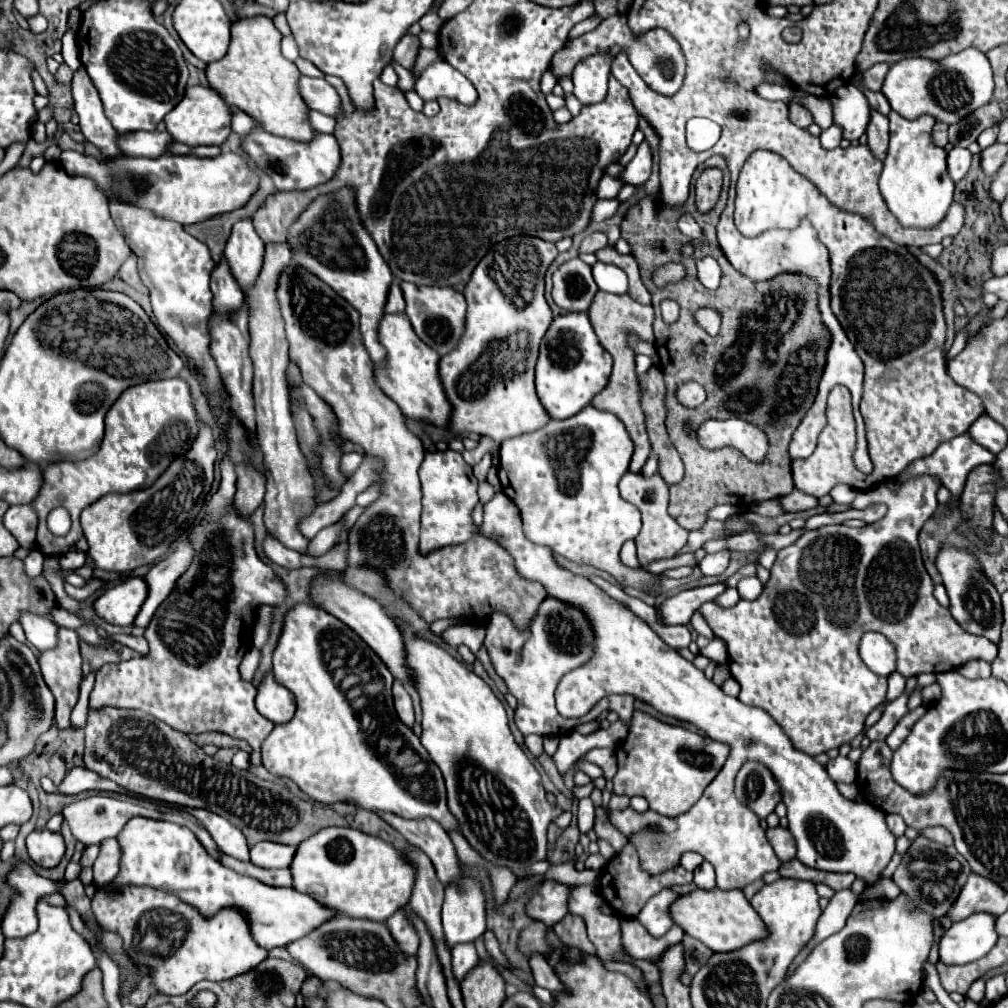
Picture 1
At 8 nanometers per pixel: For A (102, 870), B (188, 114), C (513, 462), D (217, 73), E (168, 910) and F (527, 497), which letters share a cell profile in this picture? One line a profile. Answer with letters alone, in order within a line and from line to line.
A
B
C F
D
E

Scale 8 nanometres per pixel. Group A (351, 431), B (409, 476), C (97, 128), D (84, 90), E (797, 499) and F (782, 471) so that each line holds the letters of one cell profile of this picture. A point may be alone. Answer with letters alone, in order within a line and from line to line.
A B
C D
E
F

